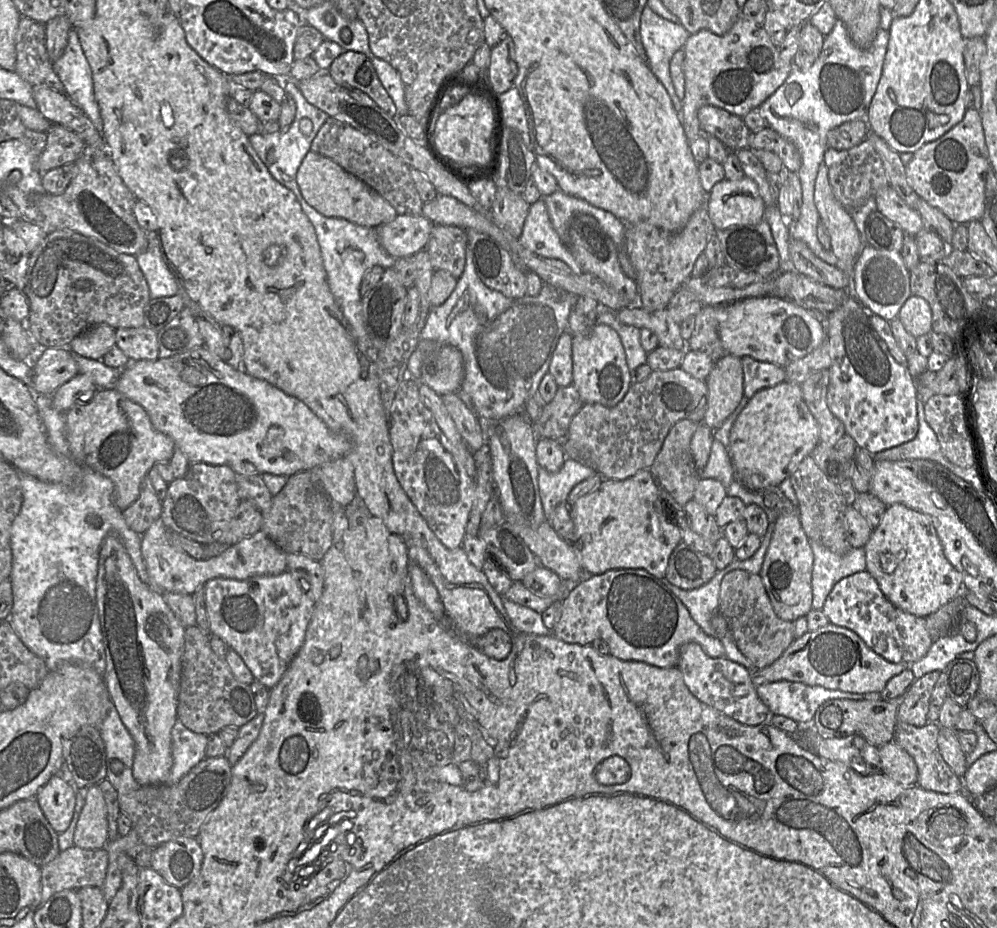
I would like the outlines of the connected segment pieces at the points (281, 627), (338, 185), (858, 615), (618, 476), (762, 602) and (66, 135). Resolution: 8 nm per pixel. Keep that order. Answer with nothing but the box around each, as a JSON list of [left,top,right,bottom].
[[204,569,315,688],[297,150,398,228],[822,570,934,665],[566,367,708,480],[719,569,795,669],[37,123,86,174]]

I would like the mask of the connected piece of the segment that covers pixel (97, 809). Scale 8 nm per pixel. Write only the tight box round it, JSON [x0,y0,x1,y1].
[73,786,108,849]

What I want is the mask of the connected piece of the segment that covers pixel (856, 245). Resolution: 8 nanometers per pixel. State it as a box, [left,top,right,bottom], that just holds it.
[814,162,864,263]

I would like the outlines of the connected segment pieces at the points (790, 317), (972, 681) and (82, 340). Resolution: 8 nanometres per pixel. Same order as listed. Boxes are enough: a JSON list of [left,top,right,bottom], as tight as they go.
[[719,296,825,368],[943,658,980,708],[67,324,115,360]]

